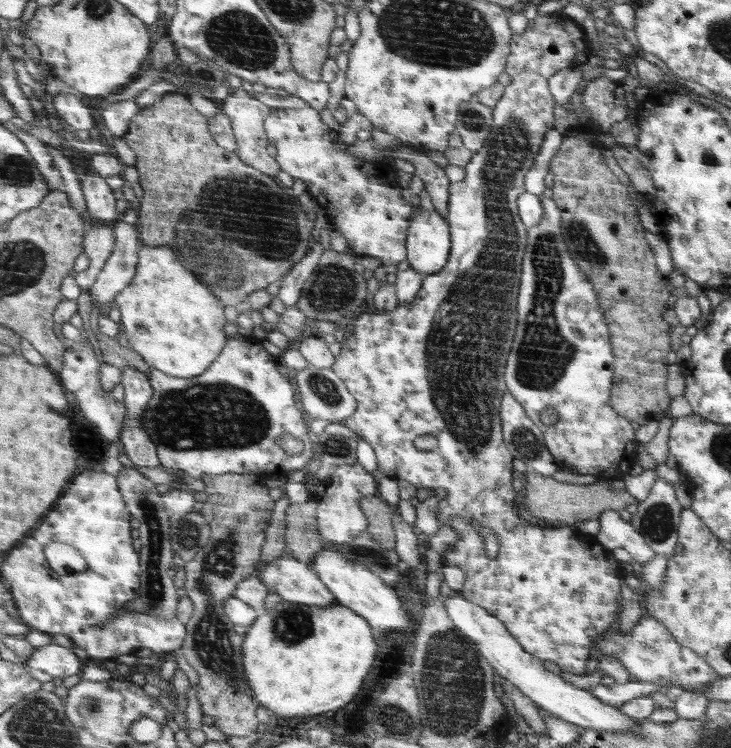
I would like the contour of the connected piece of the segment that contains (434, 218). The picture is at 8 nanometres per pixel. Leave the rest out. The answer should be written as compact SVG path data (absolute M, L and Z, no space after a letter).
M432 204L413 214L407 246L409 266L423 277L442 270L452 252L449 224Z

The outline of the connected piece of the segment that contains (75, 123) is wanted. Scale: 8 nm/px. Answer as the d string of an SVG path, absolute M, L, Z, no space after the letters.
M60 93L53 98L53 106L58 110L64 124L78 130L92 130L96 126L92 107L86 106L76 95Z

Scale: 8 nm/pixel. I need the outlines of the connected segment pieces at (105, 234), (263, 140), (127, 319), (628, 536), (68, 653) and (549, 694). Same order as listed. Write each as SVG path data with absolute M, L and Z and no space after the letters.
M98 220L85 234L85 253L91 259L90 266L85 271L77 273L77 281L84 290L92 290L113 255L117 245L114 225Z
M238 88L228 100L224 100L224 106L219 109L226 114L232 124L232 130L238 144L238 149L235 153L246 166L252 166L256 170L260 170L264 174L271 177L276 177L280 171L278 162L275 158L268 155L266 147L269 144L265 128L263 125L264 119L271 113L272 109L266 104L252 98L250 94L246 94L242 88Z
M140 244L139 247L139 261L137 264L136 274L132 277L131 283L126 288L122 289L122 292L117 296L116 301L121 311L121 324L124 326L124 334L128 339L128 346L140 354L140 357L144 359L144 362L148 364L152 369L161 371L166 375L178 378L191 378L198 377L198 374L203 374L211 365L214 360L221 355L221 350L225 348L224 342L226 342L226 334L224 334L224 324L226 324L226 318L224 318L224 303L217 299L214 293L208 289L208 287L200 279L194 276L193 271L188 272L188 268L182 266L182 262L176 257L173 250L170 250L167 246L146 246Z
M606 511L601 514L599 523L601 527L595 537L598 538L598 542L602 543L602 546L611 550L624 548L639 566L654 558L655 552L636 532L628 516L616 511Z
M51 643L36 649L36 652L28 660L28 664L30 667L38 668L61 679L70 678L76 674L82 675L86 665L71 648Z
M459 592L445 598L445 609L452 619L454 626L458 627L467 638L470 638L474 645L481 650L487 661L498 671L501 677L509 680L526 695L538 707L547 710L556 717L571 722L579 729L607 730L608 732L629 732L637 730L639 723L630 715L623 713L619 707L610 706L608 703L593 695L590 690L580 689L568 683L560 675L553 674L542 668L542 659L538 660L533 654L528 654L527 650L522 650L522 646L513 638L510 630L502 621L491 615L483 606L470 602Z

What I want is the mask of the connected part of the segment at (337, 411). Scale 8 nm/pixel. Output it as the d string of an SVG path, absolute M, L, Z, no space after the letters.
M308 368L296 372L299 405L308 419L342 423L357 408L354 396L331 368Z

